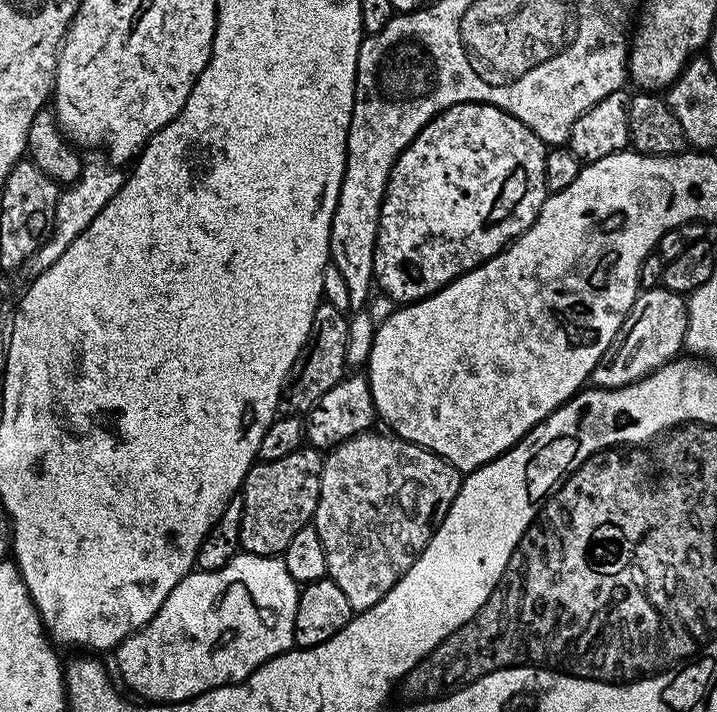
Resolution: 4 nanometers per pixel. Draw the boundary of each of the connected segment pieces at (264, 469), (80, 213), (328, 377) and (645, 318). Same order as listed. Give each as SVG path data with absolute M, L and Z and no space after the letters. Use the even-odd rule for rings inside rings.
M307 446L294 454L286 454L286 458L277 458L274 462L260 460L253 464L242 485L241 549L255 556L279 557L284 553L294 534L315 517L323 469L324 456Z
M101 158L101 160L92 161L89 159L85 163L78 182L67 185L61 191L60 201L56 207L56 224L52 227L52 233L49 234L48 241L26 265L29 277L35 278L46 270L50 270L50 266L54 266L54 262L58 262L58 258L62 258L62 254L66 254L66 246L70 246L70 242L74 242L74 238L78 238L78 234L82 234L82 230L86 230L86 226L90 226L90 222L94 222L94 218L98 218L102 206L106 206L106 202L110 202L110 198L114 198L114 194L118 194L125 179L125 173L107 159Z
M322 302L314 310L314 318L310 326L310 334L288 372L284 381L284 390L280 393L283 411L288 414L306 414L316 405L318 398L326 394L326 390L334 390L334 386L343 380L349 367L346 358L346 338L348 337L349 317L338 306Z
M663 286L646 288L637 295L626 314L614 342L602 354L590 377L597 388L624 388L643 376L649 376L670 360L681 355L684 334L688 329L688 306L685 297Z

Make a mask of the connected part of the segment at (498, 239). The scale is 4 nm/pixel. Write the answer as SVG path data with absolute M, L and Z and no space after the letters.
M456 104L433 118L398 157L388 179L374 250L375 287L401 305L413 304L507 248L531 227L549 195L544 181L545 151L543 140L493 104Z

